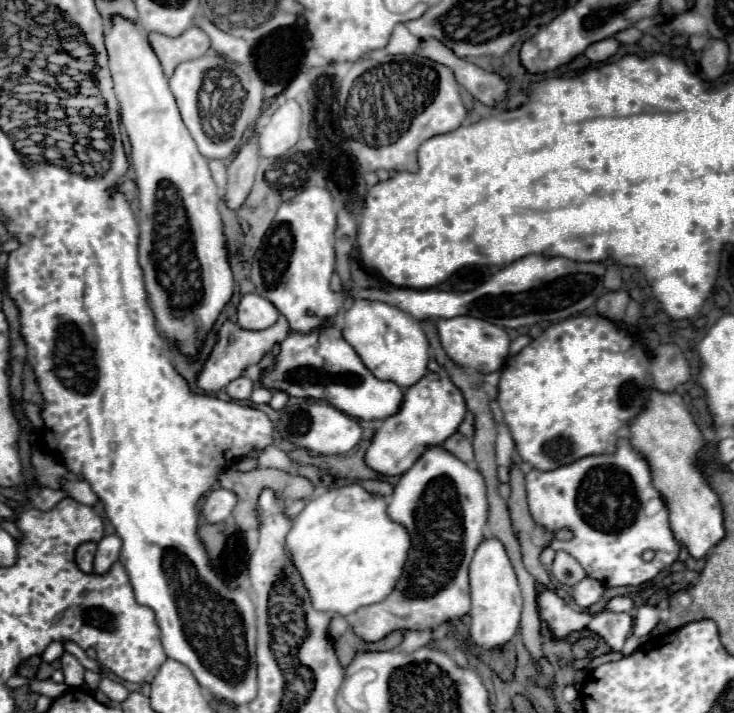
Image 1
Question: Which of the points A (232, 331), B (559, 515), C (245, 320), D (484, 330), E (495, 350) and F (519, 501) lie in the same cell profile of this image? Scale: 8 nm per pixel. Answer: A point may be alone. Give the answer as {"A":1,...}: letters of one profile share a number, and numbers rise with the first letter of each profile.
{"A":1,"B":2,"C":3,"D":4,"E":4,"F":5}

